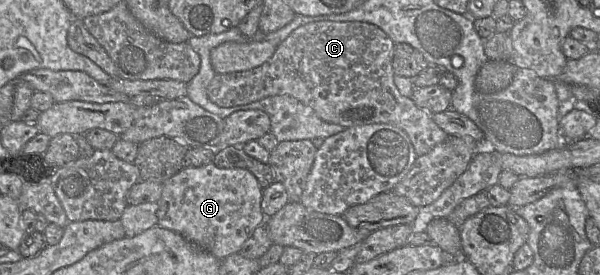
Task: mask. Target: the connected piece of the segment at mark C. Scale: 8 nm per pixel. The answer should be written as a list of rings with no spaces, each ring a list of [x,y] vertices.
[[[318,21],[294,30],[275,50],[272,57],[251,70],[217,74],[207,87],[211,102],[223,108],[245,105],[270,96],[288,95],[309,106],[317,116],[344,129],[368,124],[389,123],[401,128],[409,137],[417,156],[429,153],[443,143],[448,134],[432,119],[432,114],[403,96],[395,86],[392,67],[395,43],[376,25],[361,21]]]

